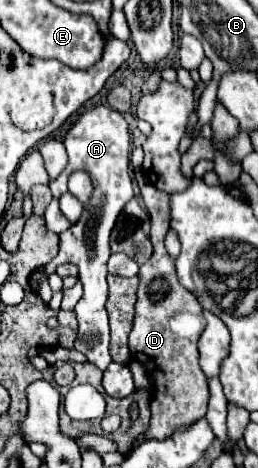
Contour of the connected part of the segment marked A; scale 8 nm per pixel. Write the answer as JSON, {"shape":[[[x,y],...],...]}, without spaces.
{"shape":[[[97,106],[85,112],[65,136],[65,148],[69,154],[69,164],[65,172],[61,172],[59,178],[49,182],[49,188],[53,190],[55,198],[61,198],[61,194],[67,192],[67,178],[75,170],[87,172],[93,182],[93,198],[89,202],[89,208],[83,210],[77,224],[73,224],[69,230],[65,230],[59,236],[61,238],[59,254],[45,266],[45,272],[51,274],[59,264],[65,262],[79,266],[79,278],[83,282],[85,292],[74,308],[79,320],[79,336],[75,342],[75,350],[83,352],[89,358],[89,362],[95,364],[99,370],[105,370],[113,362],[109,354],[109,316],[105,310],[105,302],[107,302],[105,276],[107,276],[107,260],[111,256],[109,234],[125,204],[134,197],[132,180],[129,178],[129,140],[131,136],[127,130],[127,120],[117,110],[109,106]]]}

